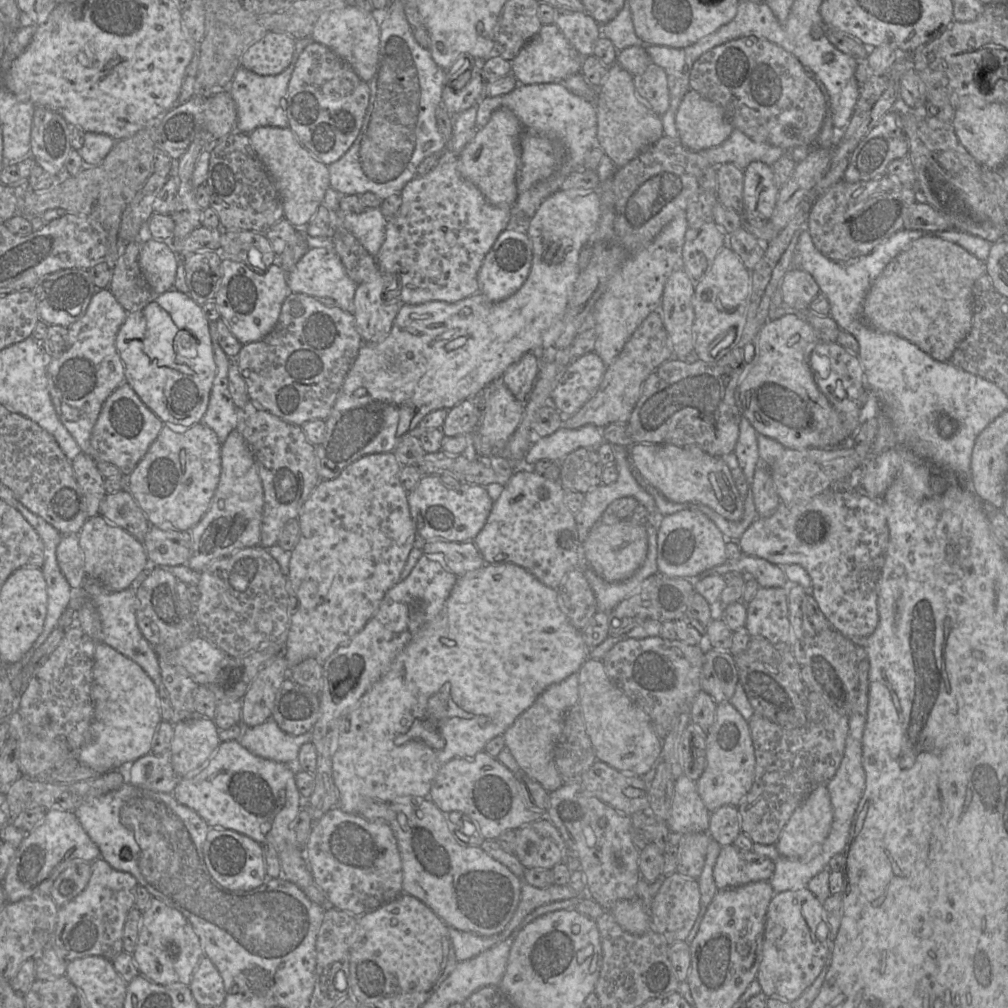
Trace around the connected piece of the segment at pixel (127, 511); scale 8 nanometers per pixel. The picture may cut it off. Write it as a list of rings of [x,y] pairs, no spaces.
[[[127,489],[106,494],[100,502],[99,515],[126,530],[142,543],[152,526]]]

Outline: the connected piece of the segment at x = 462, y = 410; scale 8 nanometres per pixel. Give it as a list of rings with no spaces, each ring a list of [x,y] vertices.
[[[464,400],[448,410],[441,427],[445,436],[469,435],[481,420],[481,410],[471,401]]]

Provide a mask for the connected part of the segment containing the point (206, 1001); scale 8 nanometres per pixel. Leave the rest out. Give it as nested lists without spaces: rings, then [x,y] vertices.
[[[208,957],[200,959],[188,986],[199,1006],[223,1006],[226,998],[224,982]]]

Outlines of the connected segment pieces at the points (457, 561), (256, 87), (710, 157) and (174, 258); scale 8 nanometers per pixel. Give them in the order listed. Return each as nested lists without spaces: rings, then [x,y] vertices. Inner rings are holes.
[[[426,540],[423,553],[442,554],[447,567],[457,576],[477,570],[486,565],[473,541],[450,542]]]
[[[311,37],[296,40],[295,51],[290,65],[278,75],[258,75],[243,66],[238,68],[228,89],[236,105],[237,132],[250,134],[255,129],[264,126],[289,127],[287,116],[288,85],[300,55],[312,42]]]
[[[734,128],[730,136],[720,145],[698,152],[712,165],[732,163],[744,170],[753,161],[761,161],[771,166],[786,151],[776,145],[753,141],[742,131]]]
[[[149,239],[142,244],[138,263],[144,280],[154,294],[174,289],[179,256],[170,241]]]

